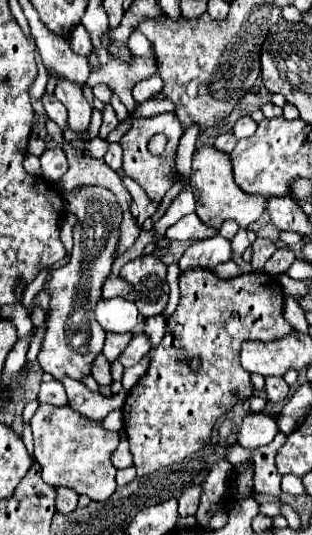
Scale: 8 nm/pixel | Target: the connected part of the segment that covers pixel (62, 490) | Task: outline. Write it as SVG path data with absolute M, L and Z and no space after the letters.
M58 487L56 489L56 509L62 515L68 515L76 509L78 503L78 493L76 491L68 491L68 487Z

